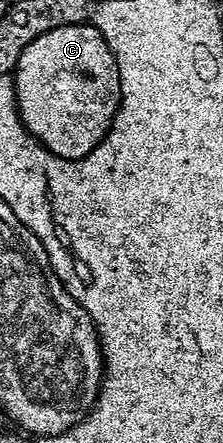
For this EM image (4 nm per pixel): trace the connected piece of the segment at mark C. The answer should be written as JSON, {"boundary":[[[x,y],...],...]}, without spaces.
{"boundary":[[[95,24],[61,26],[51,33],[32,37],[19,57],[17,70],[20,73],[17,99],[21,118],[34,137],[36,134],[47,139],[55,150],[63,150],[73,142],[70,129],[54,130],[55,124],[60,123],[63,105],[103,106],[103,98],[111,98],[117,92],[115,57]]]}

